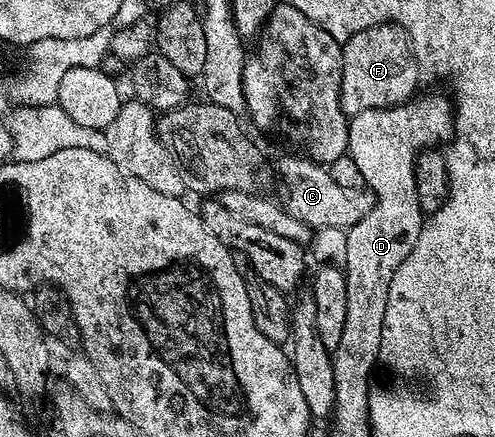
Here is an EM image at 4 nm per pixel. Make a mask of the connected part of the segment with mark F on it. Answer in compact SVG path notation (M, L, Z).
M391 22L371 26L342 42L342 84L340 103L345 114L351 116L374 108L390 108L407 102L417 93L416 85L422 75L412 51L408 31Z

